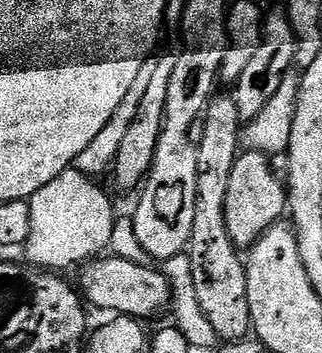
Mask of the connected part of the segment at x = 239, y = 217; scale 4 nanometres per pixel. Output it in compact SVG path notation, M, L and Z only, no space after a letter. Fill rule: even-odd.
M245 149L237 157L234 172L230 172L230 188L226 192L226 232L237 247L251 248L288 210L285 183L272 171L269 155Z

